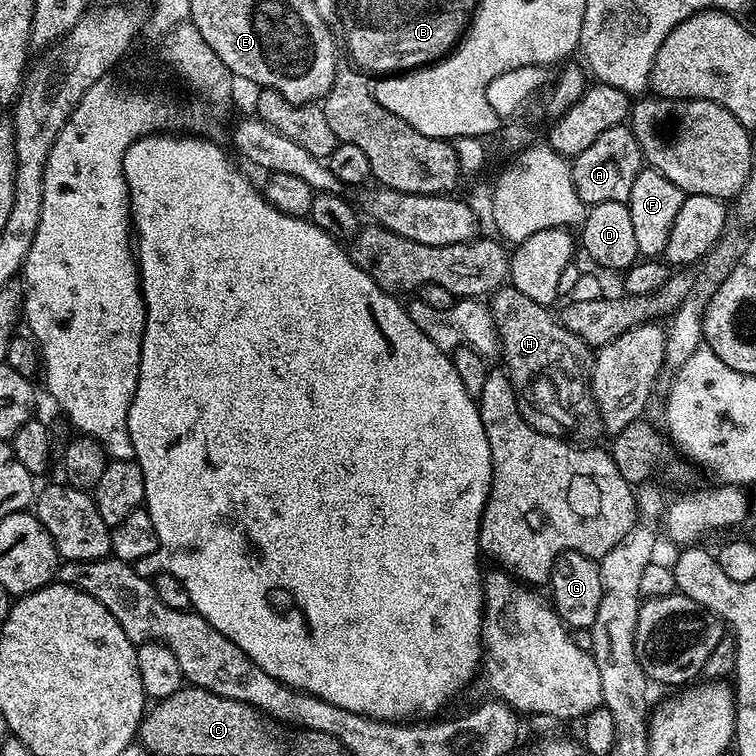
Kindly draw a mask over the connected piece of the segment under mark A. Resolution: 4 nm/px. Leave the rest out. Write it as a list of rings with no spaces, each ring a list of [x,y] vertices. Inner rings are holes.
[[[627,123],[615,124],[610,126],[610,130],[602,130],[598,134],[598,138],[588,140],[583,150],[575,153],[571,165],[574,190],[578,190],[578,198],[585,206],[591,206],[598,202],[622,202],[627,204],[630,198],[630,190],[634,190],[634,178],[638,178],[642,167],[640,146]]]

